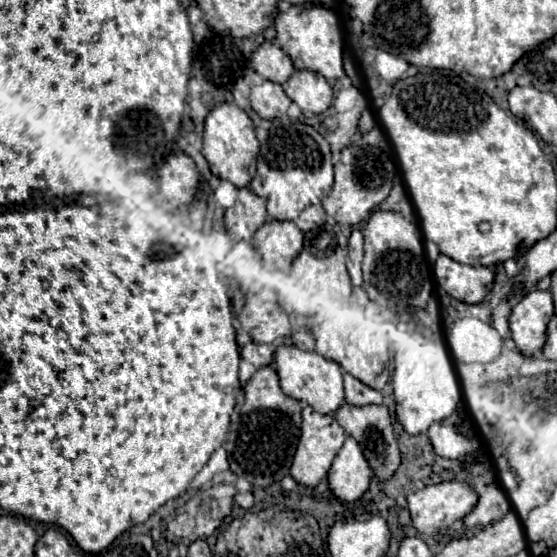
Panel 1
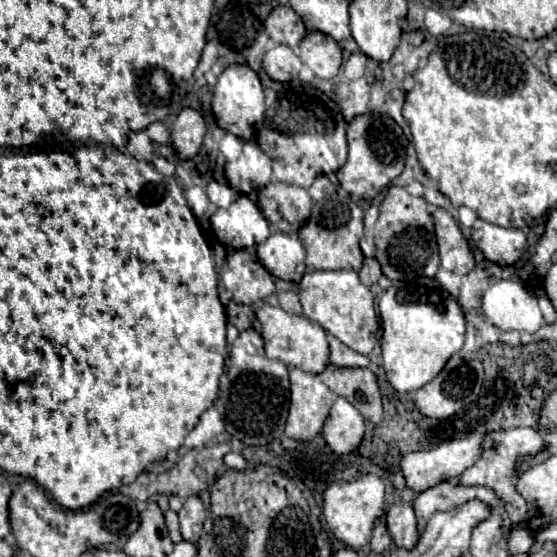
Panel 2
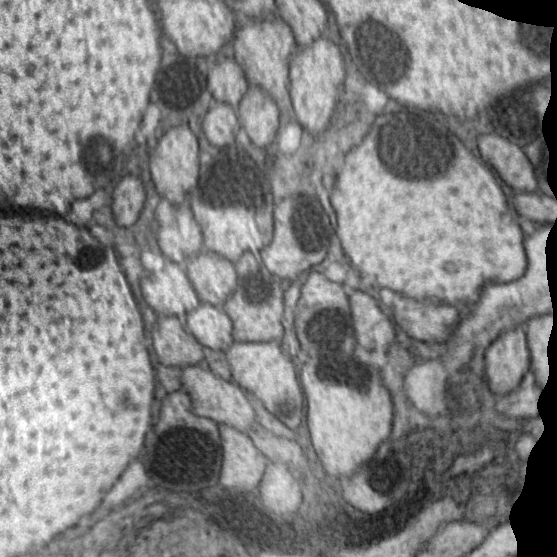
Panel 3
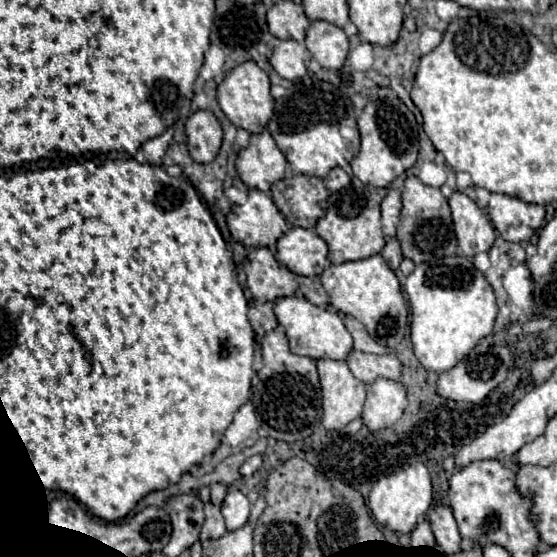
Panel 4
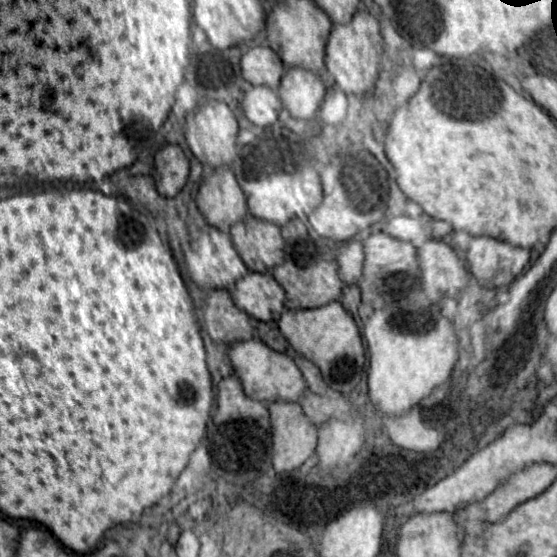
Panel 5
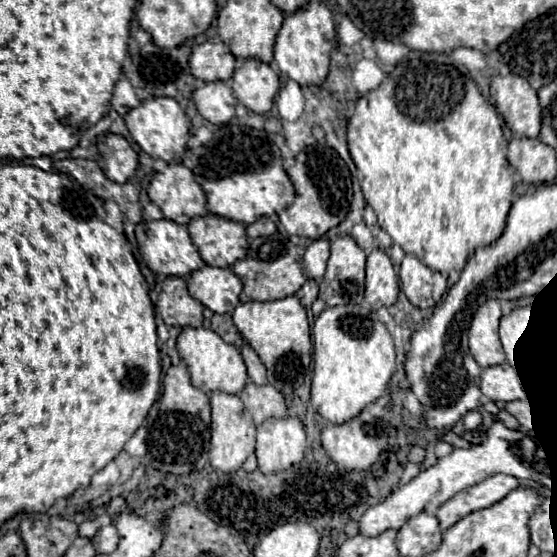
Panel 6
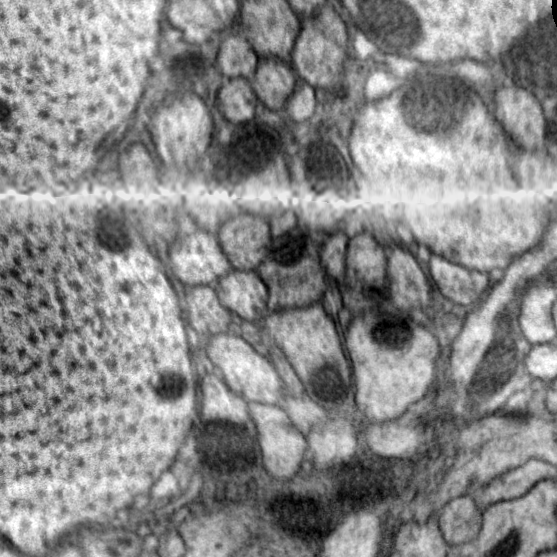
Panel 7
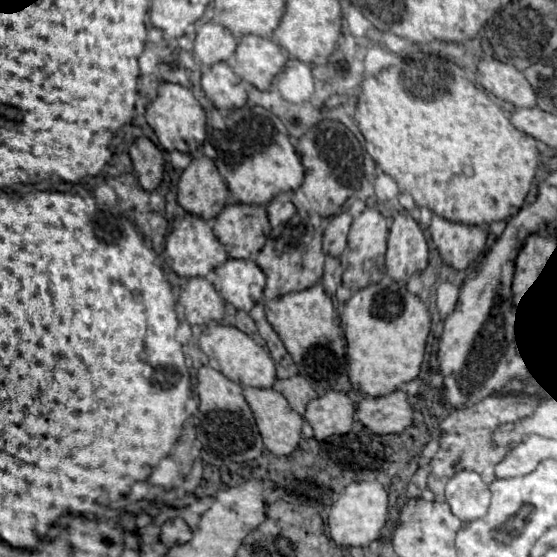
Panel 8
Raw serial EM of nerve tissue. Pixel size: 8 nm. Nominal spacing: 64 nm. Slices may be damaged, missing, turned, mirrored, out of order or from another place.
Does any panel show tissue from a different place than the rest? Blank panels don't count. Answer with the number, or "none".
none

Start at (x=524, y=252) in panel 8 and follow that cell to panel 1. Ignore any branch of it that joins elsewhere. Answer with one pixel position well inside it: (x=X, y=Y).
(x=529, y=317)

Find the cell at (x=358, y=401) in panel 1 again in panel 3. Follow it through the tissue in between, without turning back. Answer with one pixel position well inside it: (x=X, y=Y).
(x=265, y=418)

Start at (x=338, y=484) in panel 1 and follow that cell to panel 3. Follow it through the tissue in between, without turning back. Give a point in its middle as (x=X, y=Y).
(x=282, y=489)

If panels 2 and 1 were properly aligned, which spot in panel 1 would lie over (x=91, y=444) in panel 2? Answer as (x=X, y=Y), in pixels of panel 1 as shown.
(x=107, y=488)

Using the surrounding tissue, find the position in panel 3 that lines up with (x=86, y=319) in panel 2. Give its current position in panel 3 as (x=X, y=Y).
(x=11, y=374)

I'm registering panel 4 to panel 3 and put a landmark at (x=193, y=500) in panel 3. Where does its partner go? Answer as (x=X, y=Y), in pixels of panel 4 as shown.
(x=300, y=452)

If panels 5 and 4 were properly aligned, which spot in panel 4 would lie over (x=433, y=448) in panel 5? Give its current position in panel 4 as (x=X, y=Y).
(x=481, y=397)

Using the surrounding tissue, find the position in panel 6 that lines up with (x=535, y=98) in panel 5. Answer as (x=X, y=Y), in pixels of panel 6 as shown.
(x=499, y=102)

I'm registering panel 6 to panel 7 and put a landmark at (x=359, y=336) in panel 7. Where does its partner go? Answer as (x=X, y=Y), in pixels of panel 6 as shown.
(x=327, y=320)

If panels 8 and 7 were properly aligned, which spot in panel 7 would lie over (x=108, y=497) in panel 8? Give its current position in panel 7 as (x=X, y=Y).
(x=113, y=506)

